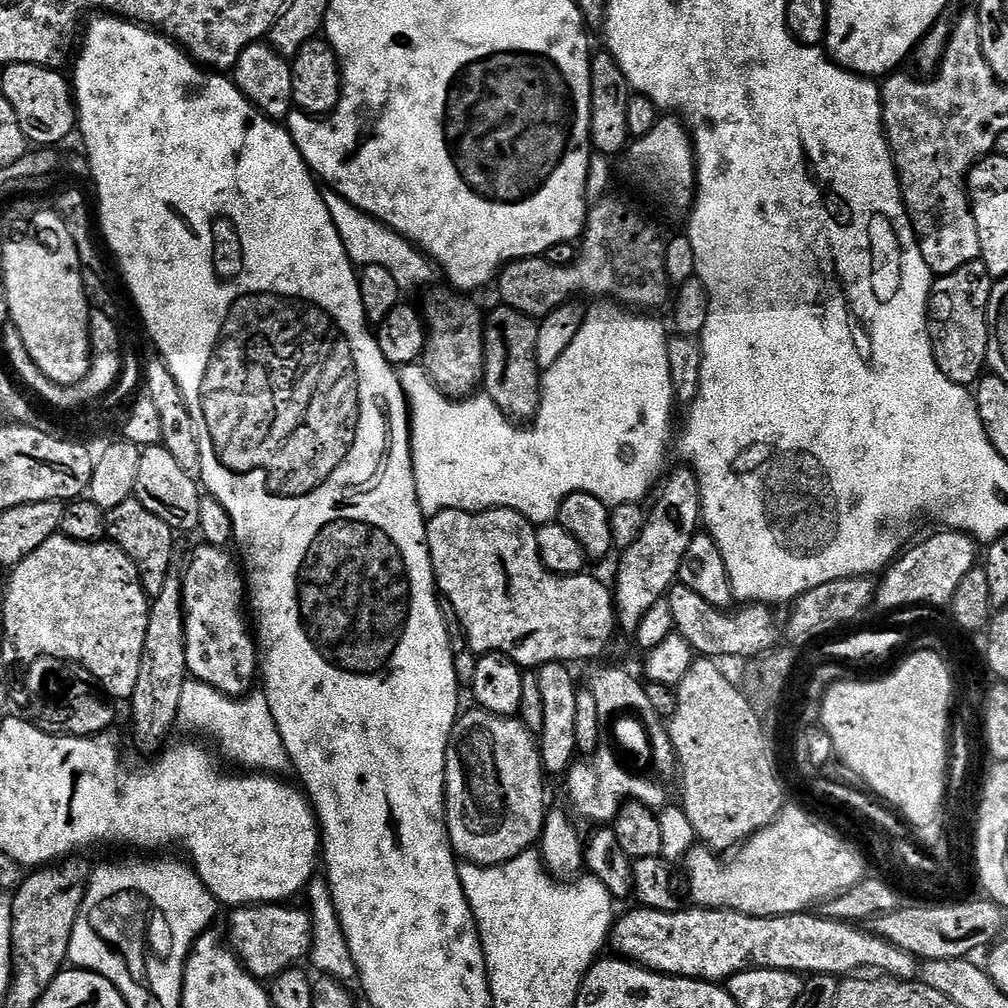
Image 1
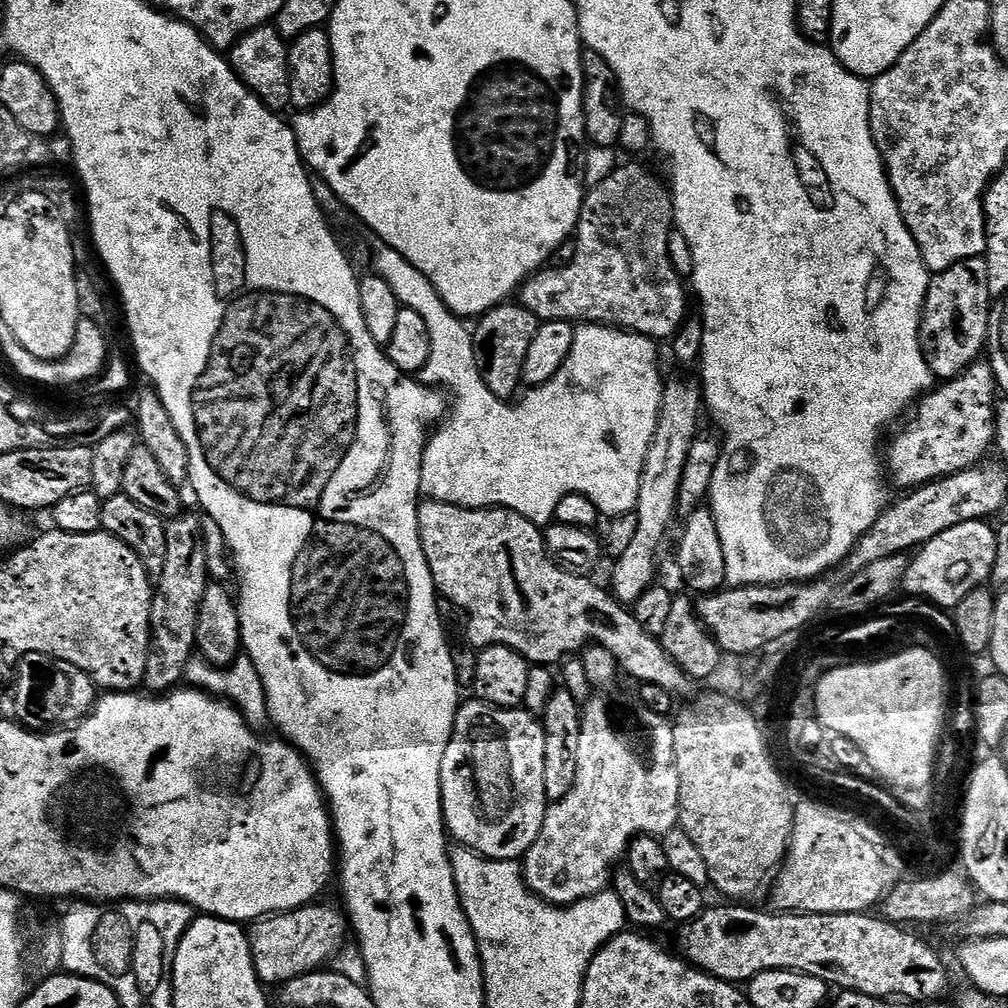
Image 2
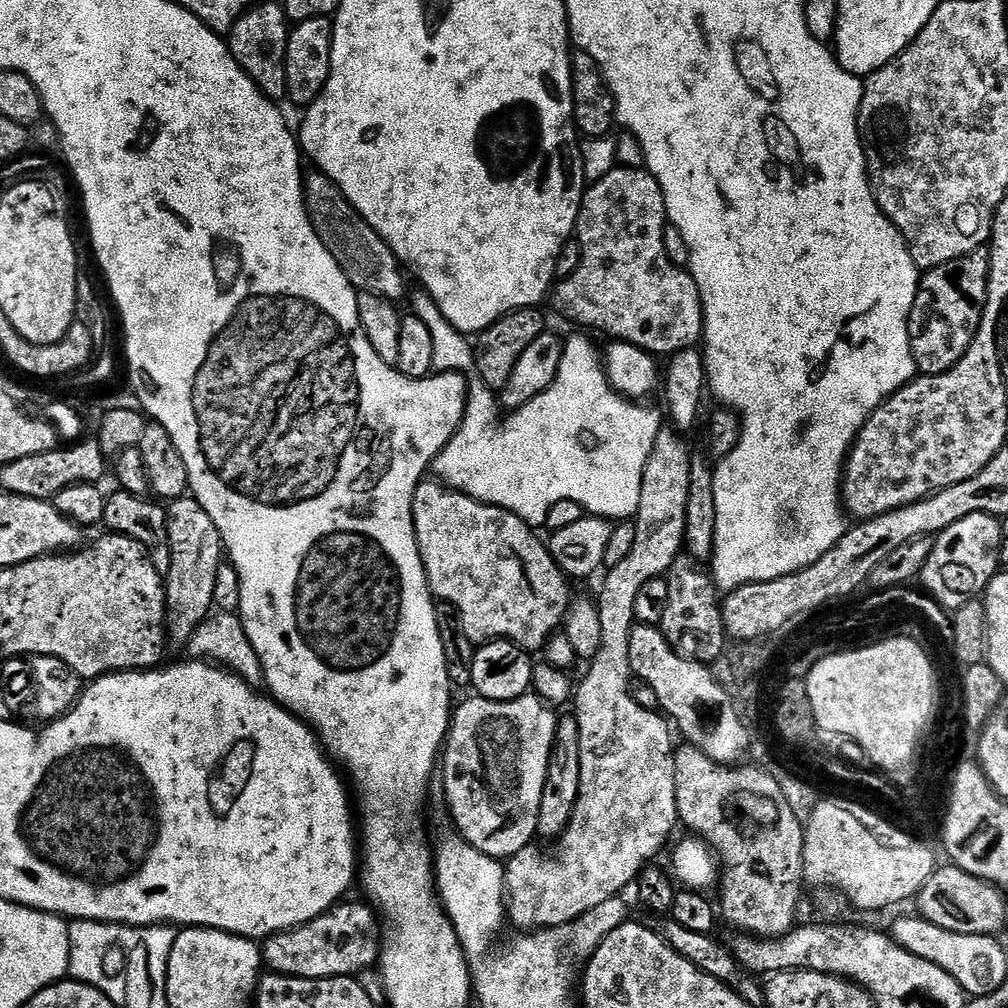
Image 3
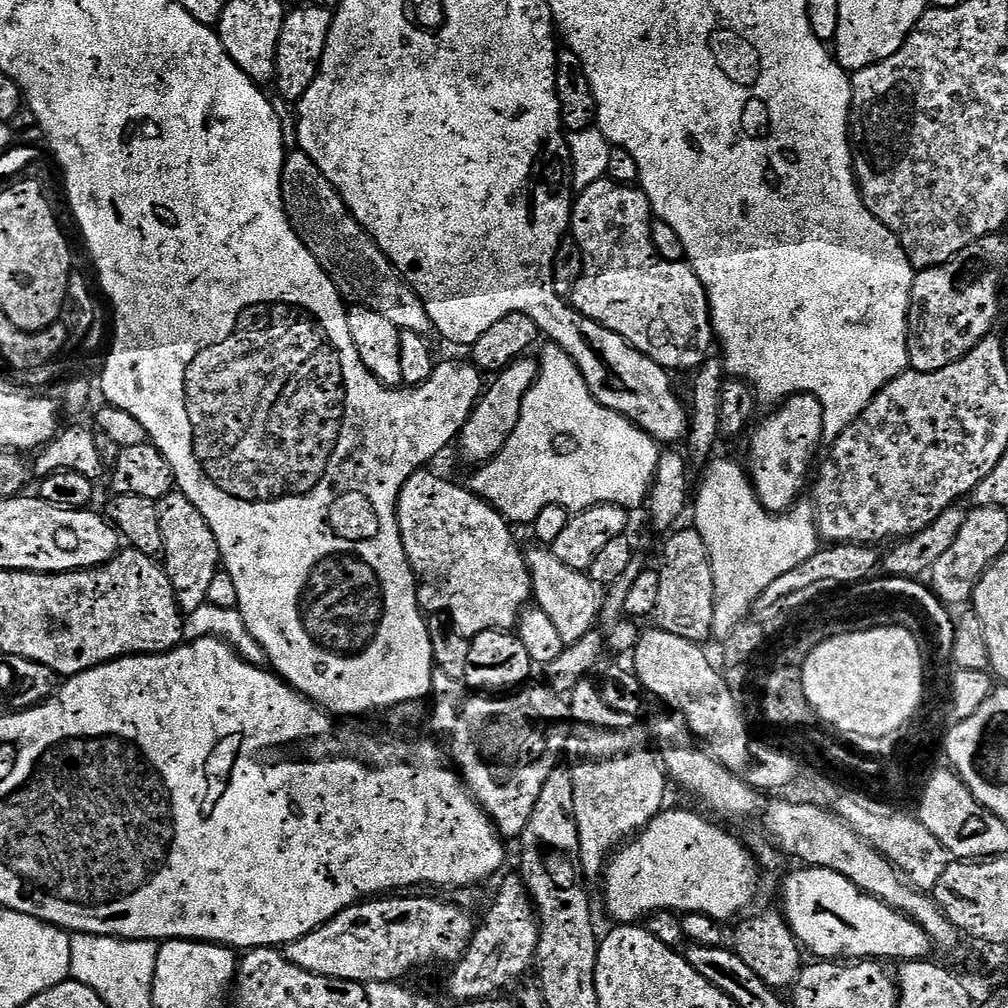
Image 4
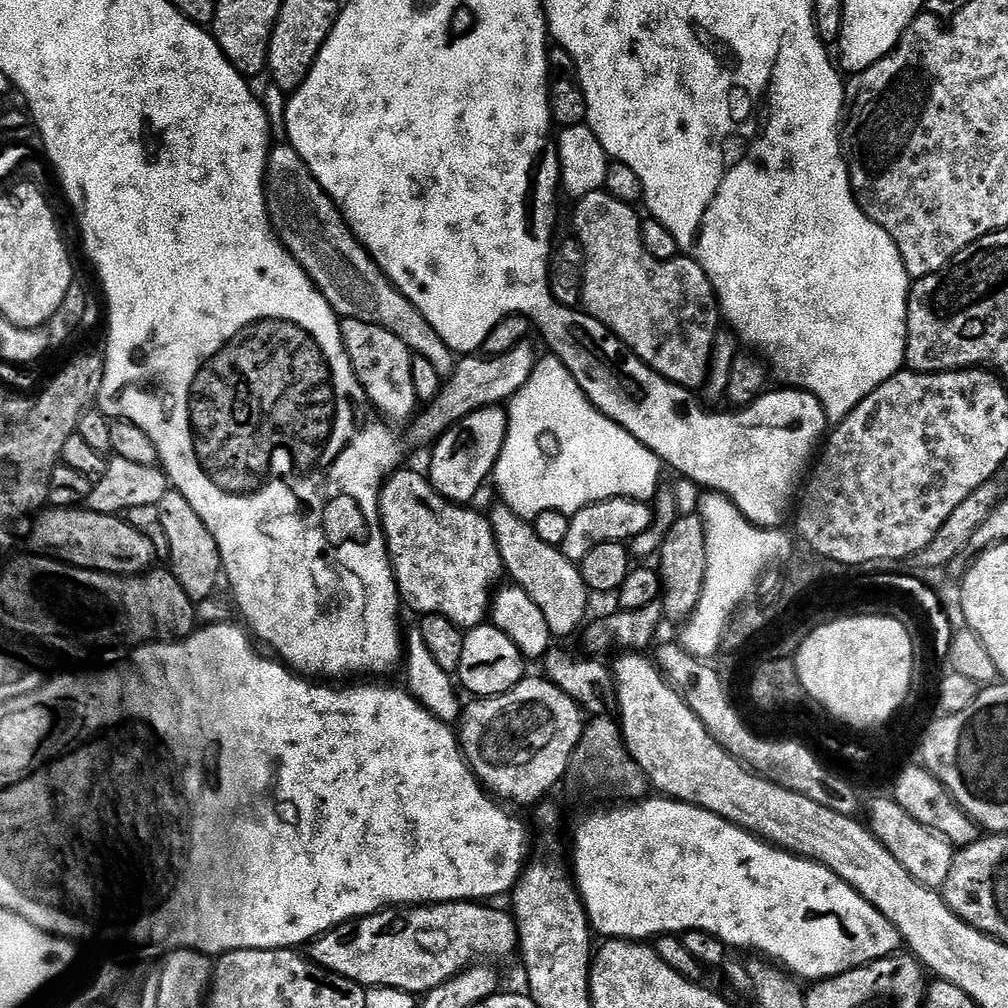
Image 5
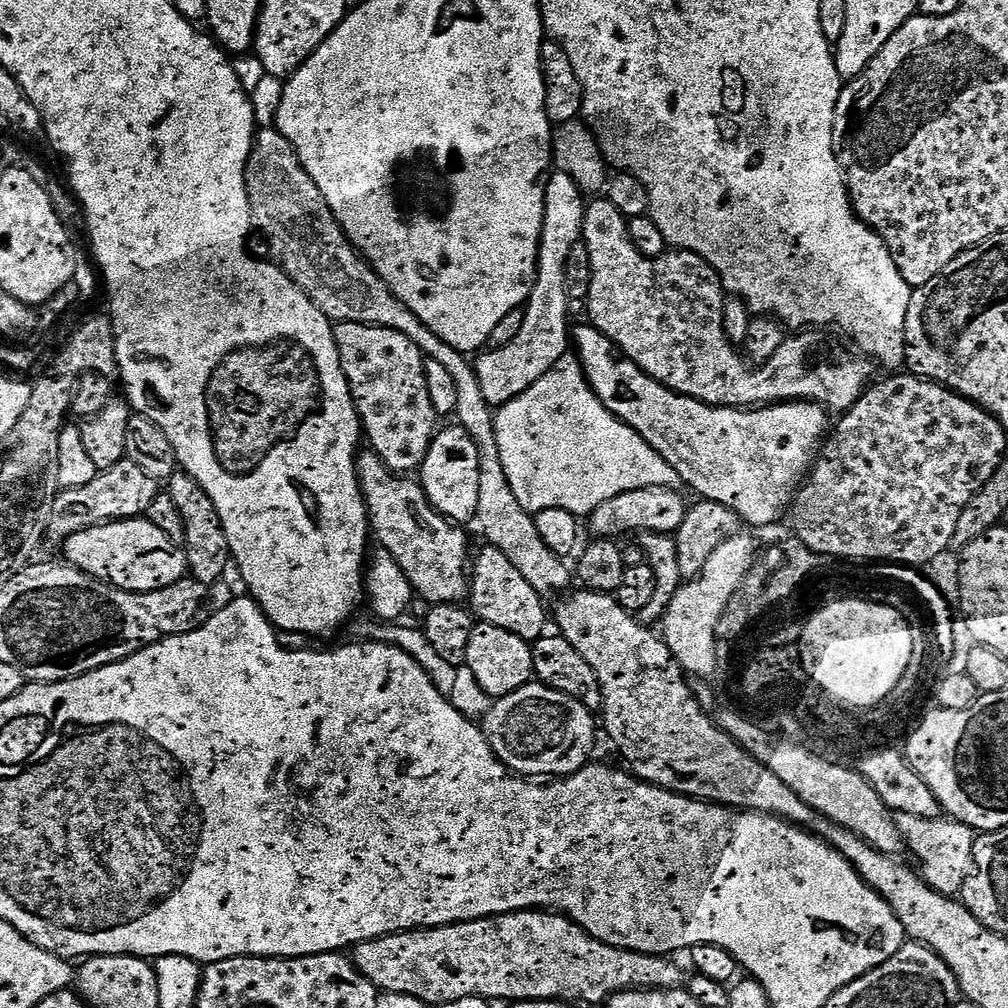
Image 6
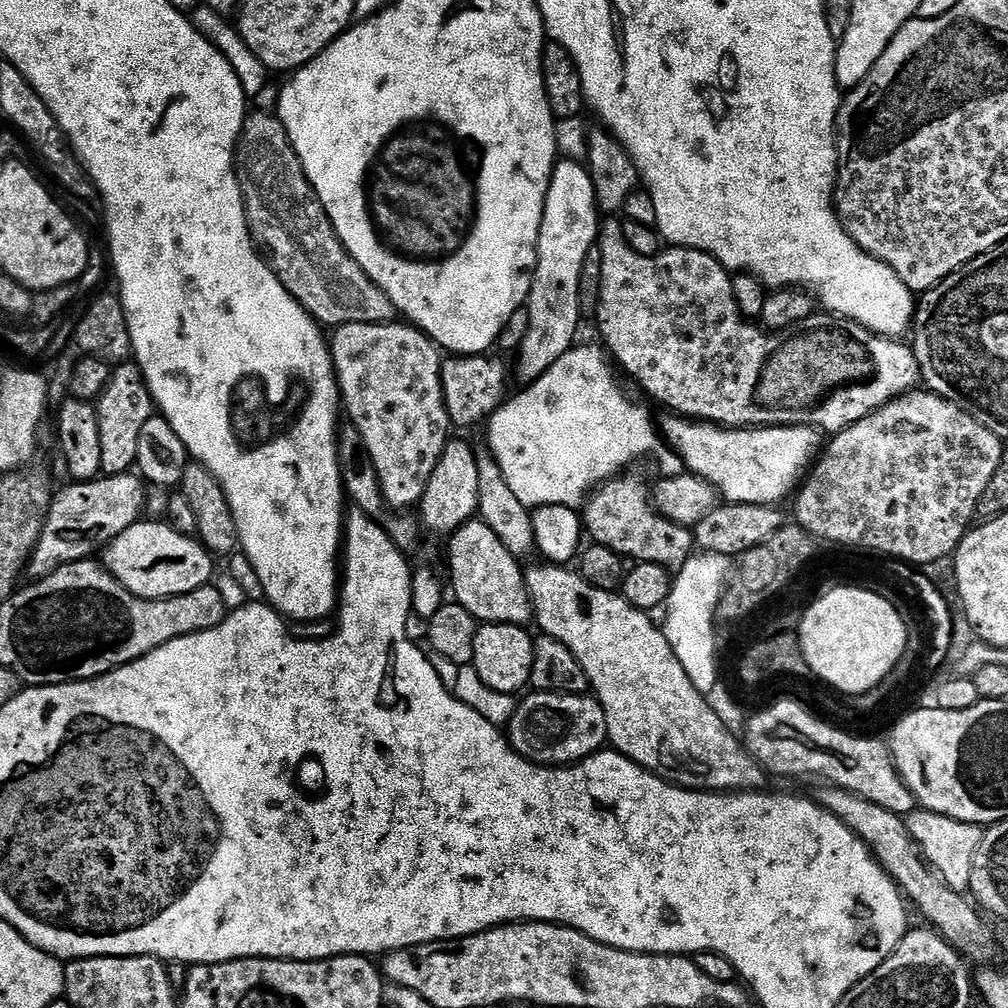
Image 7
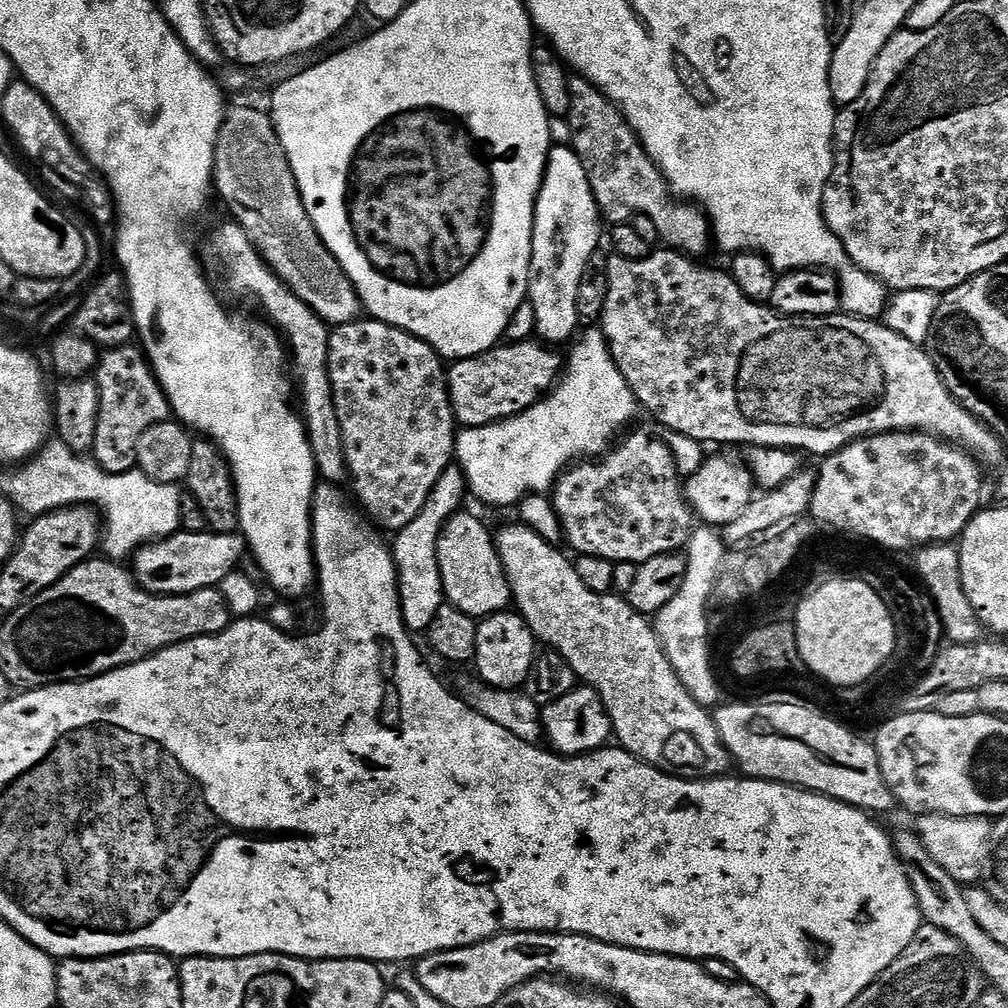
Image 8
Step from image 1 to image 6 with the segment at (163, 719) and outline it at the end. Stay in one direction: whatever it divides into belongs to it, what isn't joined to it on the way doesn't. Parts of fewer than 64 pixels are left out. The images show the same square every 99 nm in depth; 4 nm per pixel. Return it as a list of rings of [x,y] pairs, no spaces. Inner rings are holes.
[[[177,470],[167,480],[166,491],[170,497],[174,498],[174,503],[185,526],[186,542],[183,549],[188,554],[188,571],[191,579],[209,586],[223,581],[224,571],[230,568],[232,551],[226,542],[226,530],[222,530],[218,510],[214,510],[214,502],[210,502],[206,490],[198,486],[196,479],[183,470]]]

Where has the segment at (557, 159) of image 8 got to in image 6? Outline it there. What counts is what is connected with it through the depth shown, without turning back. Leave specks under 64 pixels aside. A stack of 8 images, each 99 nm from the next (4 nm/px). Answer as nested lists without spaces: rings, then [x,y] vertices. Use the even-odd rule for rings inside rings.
[[[553,171],[546,186],[546,206],[544,207],[544,229],[540,239],[540,257],[536,263],[536,280],[532,283],[532,293],[524,311],[522,328],[512,342],[500,348],[489,347],[474,360],[476,376],[480,379],[482,394],[486,402],[499,406],[518,398],[538,378],[560,361],[570,348],[570,324],[568,328],[568,295],[566,294],[566,262],[570,250],[581,243],[584,234],[585,193],[581,192],[573,178]]]

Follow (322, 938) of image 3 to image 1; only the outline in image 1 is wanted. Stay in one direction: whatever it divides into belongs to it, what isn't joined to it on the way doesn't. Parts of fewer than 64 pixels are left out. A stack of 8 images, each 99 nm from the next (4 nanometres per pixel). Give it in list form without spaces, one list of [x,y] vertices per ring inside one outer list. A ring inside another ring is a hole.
[[[277,902],[275,904],[250,904],[247,906],[236,906],[231,909],[232,912],[228,916],[228,932],[226,931],[226,940],[230,945],[233,952],[240,958],[241,964],[247,968],[248,973],[255,976],[257,980],[261,982],[271,981],[273,978],[280,976],[288,968],[297,967],[301,963],[300,959],[307,957],[312,951],[312,918],[311,915],[303,907],[300,908],[288,908],[292,906],[285,906],[283,903]]]

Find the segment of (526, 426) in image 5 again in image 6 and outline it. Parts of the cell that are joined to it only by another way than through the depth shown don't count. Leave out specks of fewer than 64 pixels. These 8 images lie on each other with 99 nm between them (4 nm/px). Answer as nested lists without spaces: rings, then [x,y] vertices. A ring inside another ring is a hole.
[[[565,354],[545,376],[530,386],[530,390],[499,405],[495,417],[496,441],[506,478],[510,478],[510,490],[514,490],[514,498],[518,498],[527,512],[537,514],[547,508],[561,508],[577,518],[584,518],[602,506],[602,502],[610,502],[610,498],[618,498],[618,494],[630,490],[650,489],[651,486],[683,489],[678,472],[629,424],[623,424],[613,412],[606,410],[584,377],[584,367],[575,355]]]

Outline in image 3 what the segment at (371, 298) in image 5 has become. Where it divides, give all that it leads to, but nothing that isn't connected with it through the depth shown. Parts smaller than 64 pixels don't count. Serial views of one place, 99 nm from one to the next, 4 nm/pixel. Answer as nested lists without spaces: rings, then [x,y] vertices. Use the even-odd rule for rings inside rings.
[[[312,170],[312,173],[307,173],[303,179],[304,203],[308,206],[308,217],[312,219],[312,225],[320,235],[321,242],[338,262],[353,288],[357,293],[369,292],[389,302],[400,302],[404,296],[405,273],[396,255],[388,248],[388,243],[356,213],[356,207],[323,172]]]

